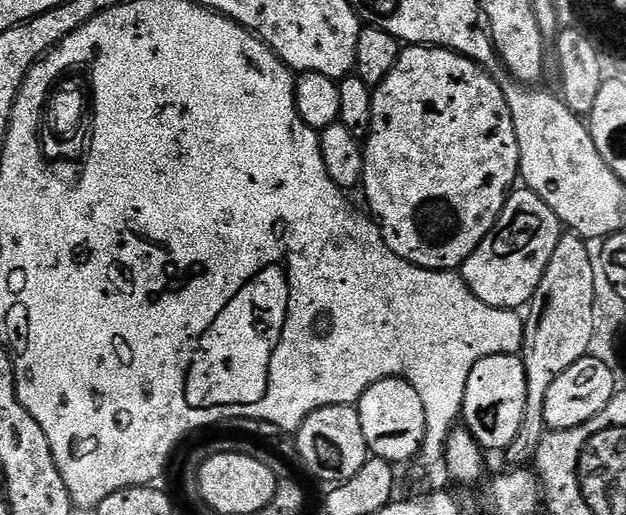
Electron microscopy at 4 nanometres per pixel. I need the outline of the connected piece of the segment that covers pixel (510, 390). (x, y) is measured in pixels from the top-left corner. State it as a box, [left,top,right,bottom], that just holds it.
[462,354,526,452]

